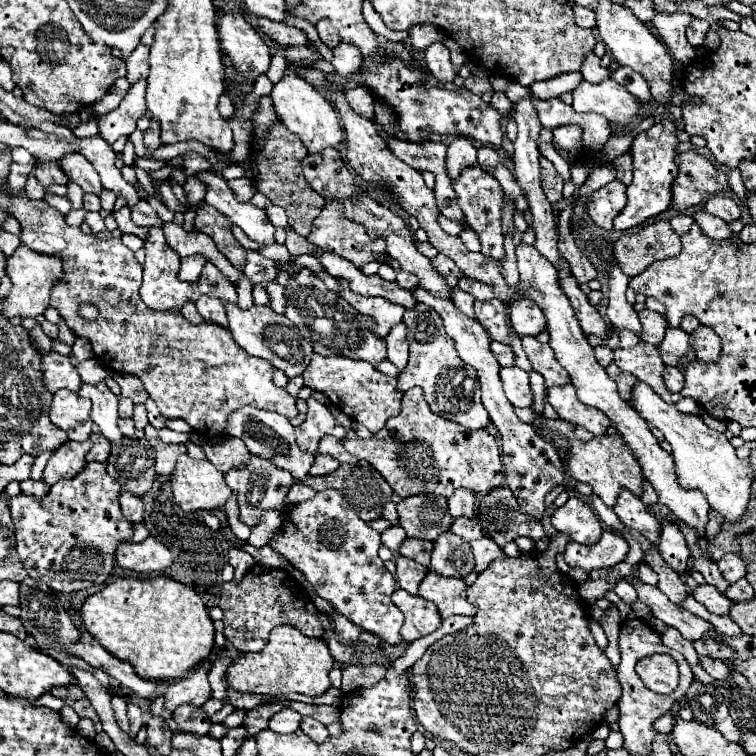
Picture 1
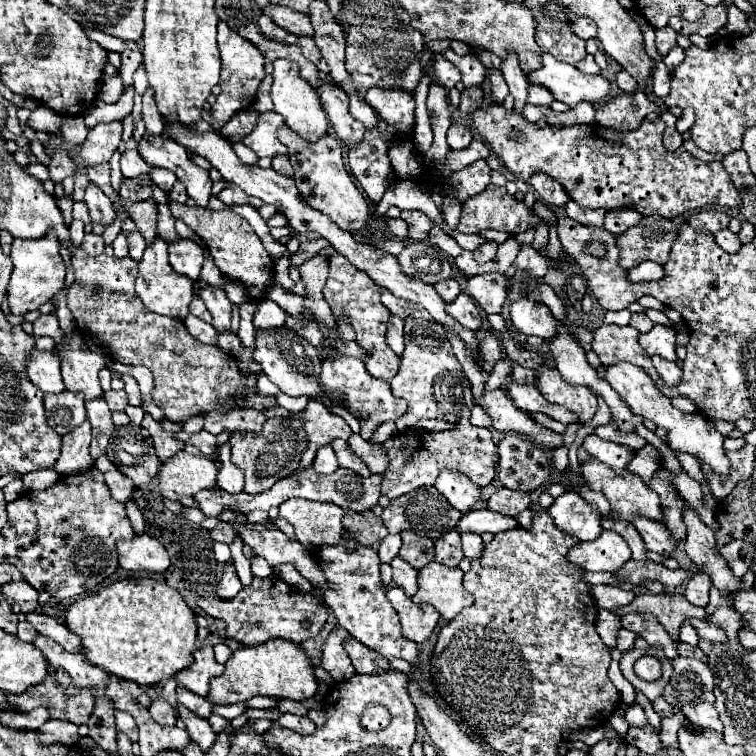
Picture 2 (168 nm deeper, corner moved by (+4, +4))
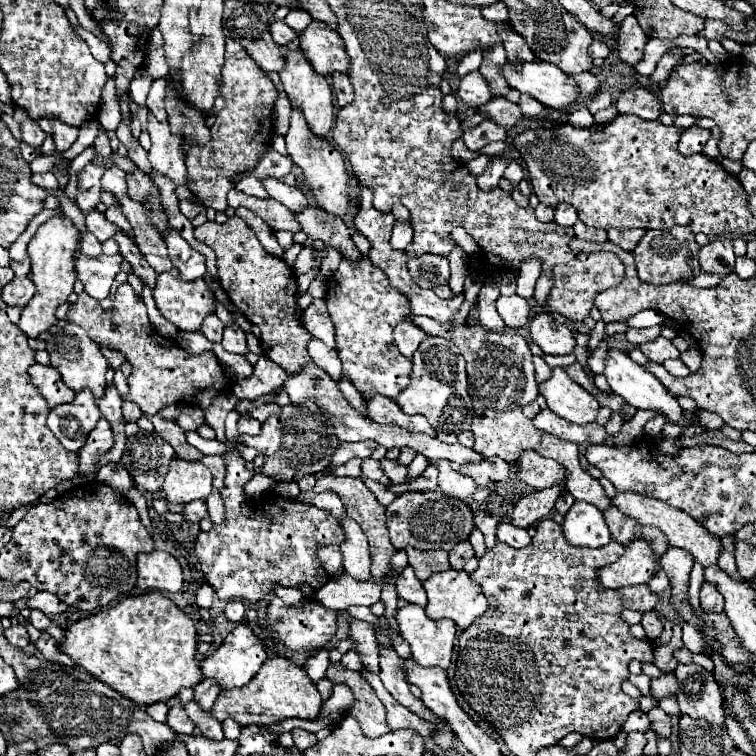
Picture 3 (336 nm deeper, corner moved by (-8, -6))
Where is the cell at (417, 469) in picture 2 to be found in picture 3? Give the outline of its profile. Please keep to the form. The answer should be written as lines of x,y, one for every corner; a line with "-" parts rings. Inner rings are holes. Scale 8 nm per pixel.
484,458
480,462
462,464
460,472
474,478
480,488
486,488
486,486
492,486
496,482
508,480
512,474
512,464
504,462
502,458

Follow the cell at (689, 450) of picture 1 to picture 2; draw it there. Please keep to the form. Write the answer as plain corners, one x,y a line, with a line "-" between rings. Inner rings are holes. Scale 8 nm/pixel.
616,362
612,366
606,366
604,380
626,400
630,410
642,418
652,420
656,426
664,426
668,430
668,446
680,452
688,452
696,456
700,462
706,462
712,466
716,474
728,474
728,458
724,454
724,436
714,428
714,422
708,420
702,414
688,414
670,404
670,400
652,384
652,378
638,366
632,366
630,362

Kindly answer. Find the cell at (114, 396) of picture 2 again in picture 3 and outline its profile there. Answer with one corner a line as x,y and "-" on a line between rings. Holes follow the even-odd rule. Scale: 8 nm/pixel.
124,400
124,404
122,404
122,414
124,414
124,420
126,420
126,422
136,422
136,420
142,416
142,410
140,410
134,402

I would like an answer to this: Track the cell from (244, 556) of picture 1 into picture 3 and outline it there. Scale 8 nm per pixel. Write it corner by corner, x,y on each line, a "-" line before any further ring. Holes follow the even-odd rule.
240,598
230,600
230,602
226,604
226,608
224,608
226,618
232,620
232,622
240,622
240,620
244,618
244,612
246,612
246,608
244,608
244,602
242,602

